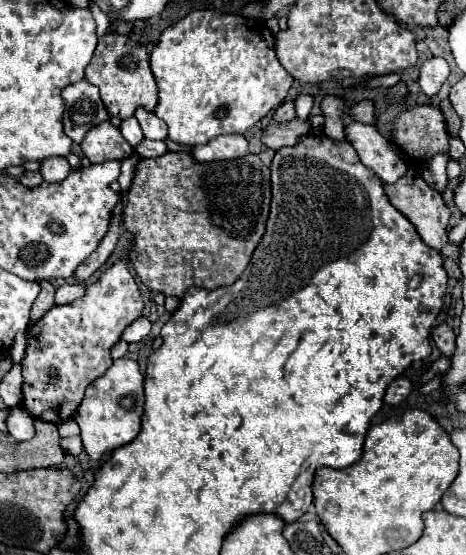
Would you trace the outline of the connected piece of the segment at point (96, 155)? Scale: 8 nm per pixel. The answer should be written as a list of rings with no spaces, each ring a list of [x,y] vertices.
[[[102,122],[100,126],[92,128],[80,146],[92,164],[104,160],[124,160],[134,152],[134,148],[124,140],[122,132],[110,122]]]

